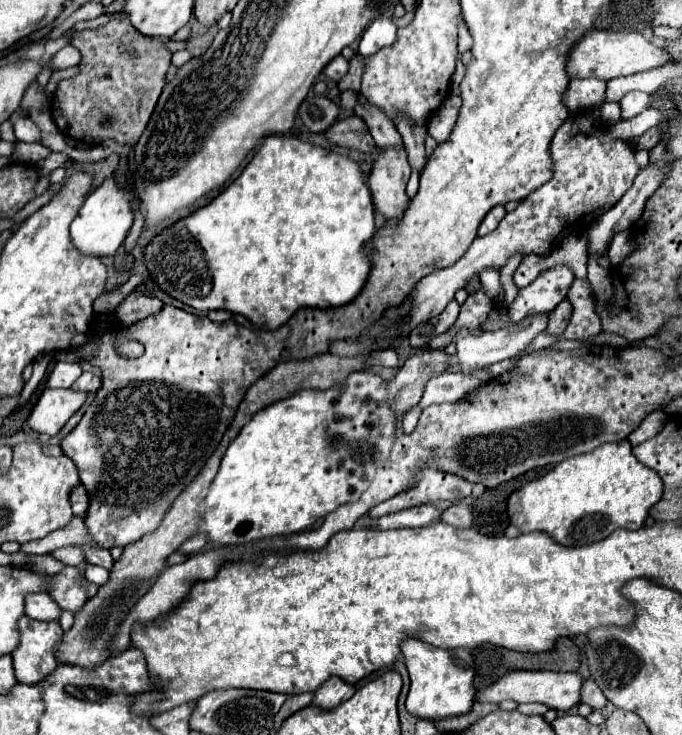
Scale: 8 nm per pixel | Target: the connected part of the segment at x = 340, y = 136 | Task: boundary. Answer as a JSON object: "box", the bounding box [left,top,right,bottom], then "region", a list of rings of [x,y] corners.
{"box":[325,115,377,153],"region":[[[357,115],[337,121],[325,135],[331,143],[341,145],[345,149],[357,149],[363,153],[375,153],[375,149],[377,149],[369,135],[365,121]]]}

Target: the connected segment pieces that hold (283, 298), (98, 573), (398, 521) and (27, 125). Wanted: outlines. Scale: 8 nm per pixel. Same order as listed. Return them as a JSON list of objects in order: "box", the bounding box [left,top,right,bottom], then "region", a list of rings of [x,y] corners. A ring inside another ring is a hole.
[{"box":[143,135,375,331],"region":[[[269,135],[263,141],[261,149],[251,159],[251,163],[243,169],[243,173],[229,187],[225,187],[205,207],[175,221],[173,225],[165,227],[159,235],[155,235],[149,241],[149,245],[145,247],[143,257],[145,257],[145,267],[151,275],[151,279],[159,285],[161,291],[171,295],[173,299],[197,309],[199,313],[207,313],[211,309],[225,309],[231,313],[239,313],[239,315],[247,317],[253,325],[259,325],[261,329],[267,329],[267,331],[275,331],[283,323],[287,323],[287,319],[301,307],[323,307],[323,309],[341,307],[341,305],[349,303],[351,299],[355,299],[355,295],[363,289],[369,269],[371,269],[371,259],[365,251],[365,245],[371,241],[373,235],[375,235],[375,207],[371,201],[371,191],[369,191],[365,179],[361,177],[361,169],[355,161],[347,159],[345,155],[325,151],[323,147],[301,141],[297,137]]]},{"box":[84,563,109,586],"region":[[[88,563],[84,576],[89,582],[95,583],[96,585],[100,586],[108,581],[109,571],[103,567]]]},{"box":[357,505,439,529],"region":[[[417,505],[411,509],[403,509],[399,513],[383,515],[379,519],[373,519],[369,515],[363,515],[357,523],[361,527],[373,527],[373,529],[399,529],[399,527],[423,527],[429,525],[439,511],[433,505]]]},{"box":[9,111,41,141],"region":[[[15,111],[15,115],[11,115],[9,121],[13,123],[17,141],[41,141],[41,131],[29,117],[21,117],[19,111]]]}]

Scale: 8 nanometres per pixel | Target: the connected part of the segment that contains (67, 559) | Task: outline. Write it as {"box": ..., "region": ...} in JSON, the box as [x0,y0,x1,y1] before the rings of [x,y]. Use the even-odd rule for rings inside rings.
{"box":[51,547,85,565],"region":[[[61,547],[61,549],[55,549],[51,555],[65,565],[81,565],[85,561],[85,555],[79,547]]]}

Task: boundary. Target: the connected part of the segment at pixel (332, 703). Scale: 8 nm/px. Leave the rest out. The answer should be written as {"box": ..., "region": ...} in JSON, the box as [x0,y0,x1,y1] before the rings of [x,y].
{"box":[313,677,355,709],"region":[[[329,677],[317,691],[315,691],[315,699],[313,705],[319,705],[323,709],[333,709],[337,705],[341,705],[343,701],[347,701],[353,693],[355,693],[355,685],[345,683],[339,677]]]}

